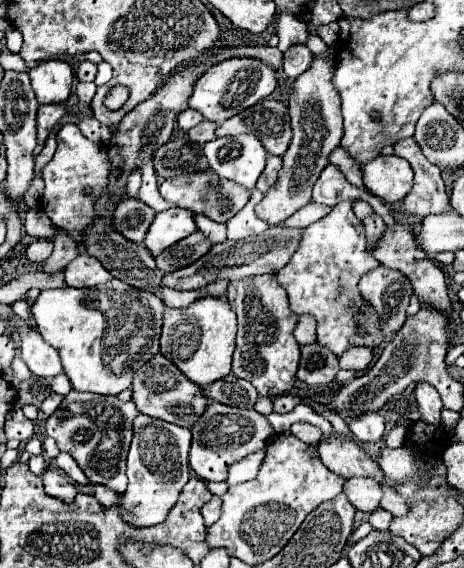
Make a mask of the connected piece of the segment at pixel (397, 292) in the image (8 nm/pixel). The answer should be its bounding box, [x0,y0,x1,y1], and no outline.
[358,265,412,349]

